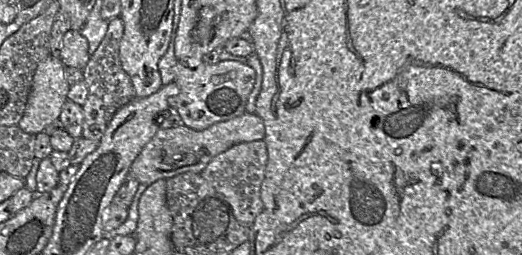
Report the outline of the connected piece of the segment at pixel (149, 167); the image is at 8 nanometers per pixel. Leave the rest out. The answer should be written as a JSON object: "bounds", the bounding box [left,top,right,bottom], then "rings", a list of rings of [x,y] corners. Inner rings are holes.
{"bounds":[130,113,265,186],"rings":[[[247,113],[228,121],[213,124],[202,131],[185,125],[159,129],[144,146],[130,167],[131,175],[142,185],[149,186],[158,180],[167,180],[183,173],[201,173],[217,155],[239,143],[263,140],[265,126],[255,113]]]}

